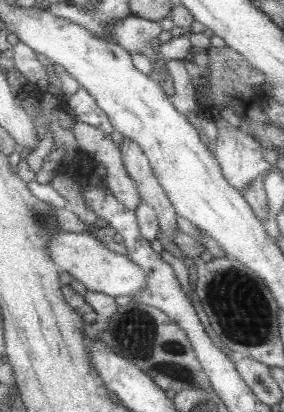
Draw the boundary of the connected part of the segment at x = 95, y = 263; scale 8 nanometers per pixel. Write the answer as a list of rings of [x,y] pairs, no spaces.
[[[62,230],[52,240],[48,253],[52,255],[54,263],[60,265],[60,271],[66,271],[71,278],[80,281],[90,291],[103,292],[110,296],[134,297],[148,284],[148,275],[144,268],[134,263],[128,255],[118,254],[108,248],[102,240],[94,234],[82,232],[68,232]]]

